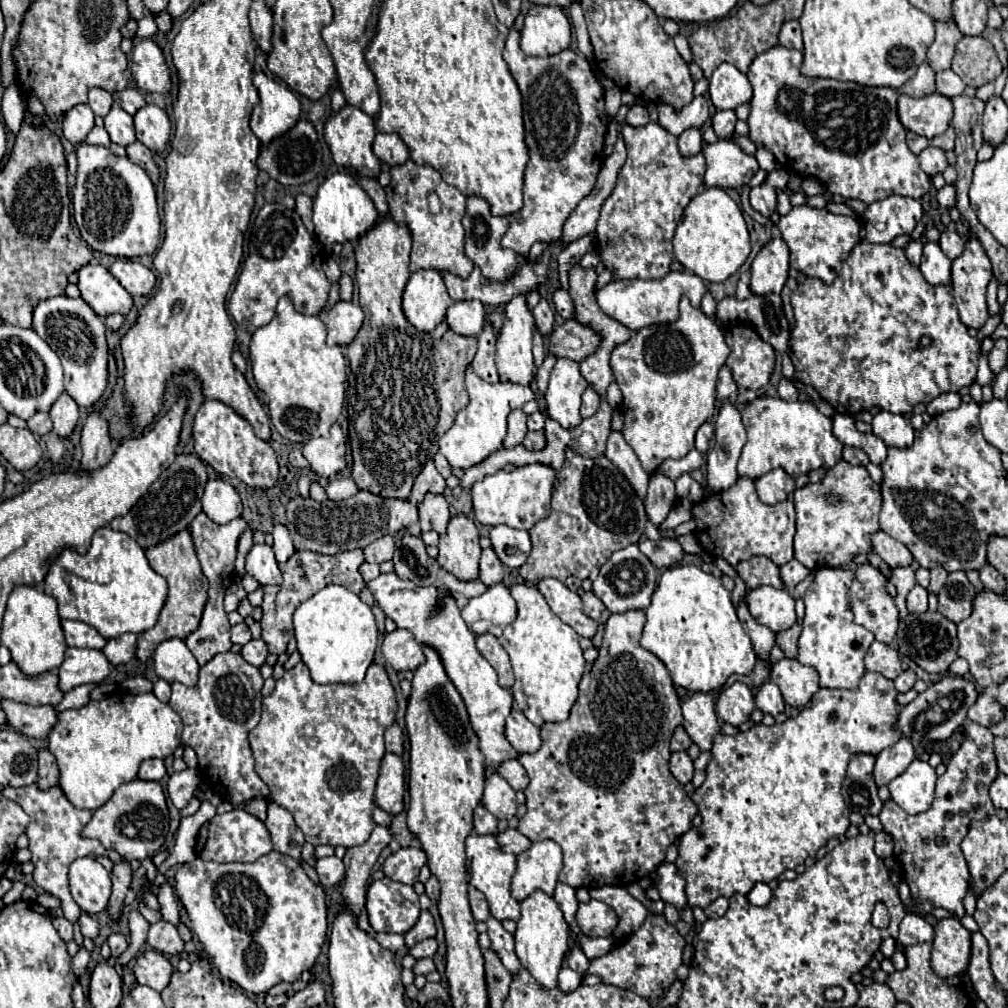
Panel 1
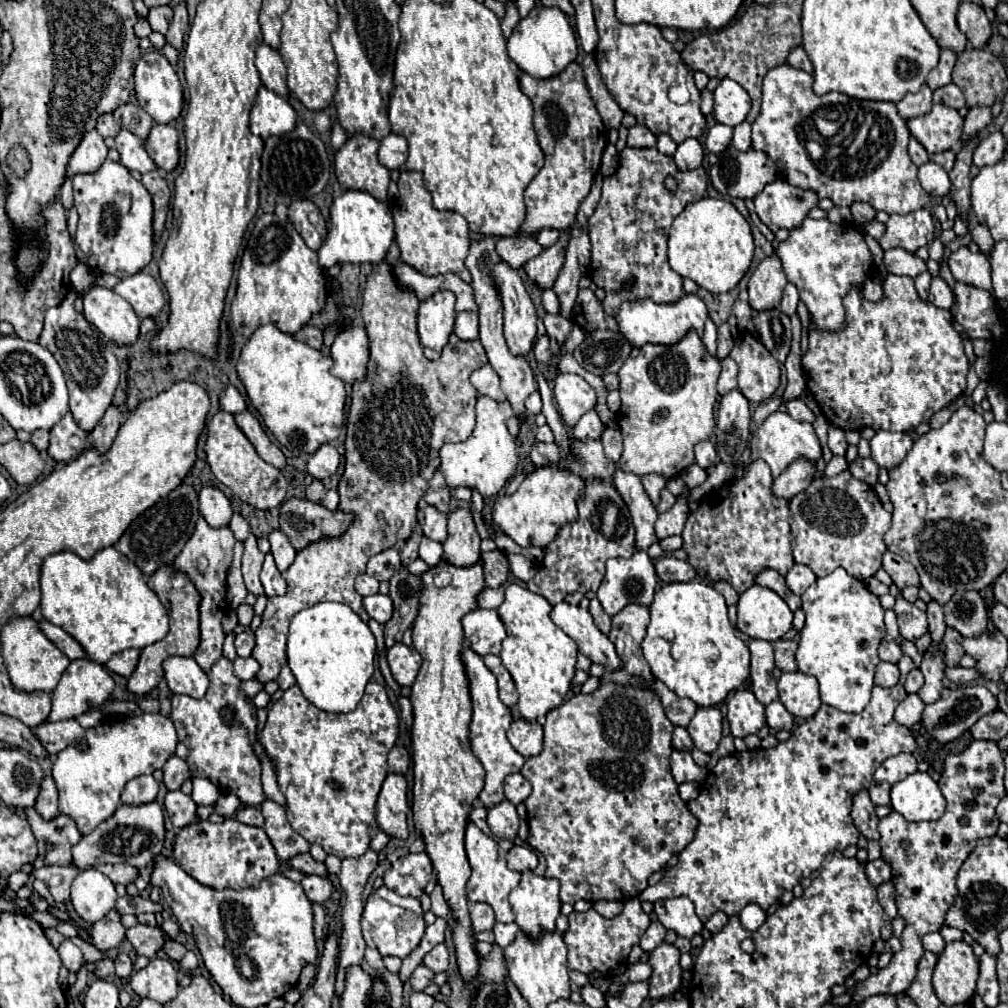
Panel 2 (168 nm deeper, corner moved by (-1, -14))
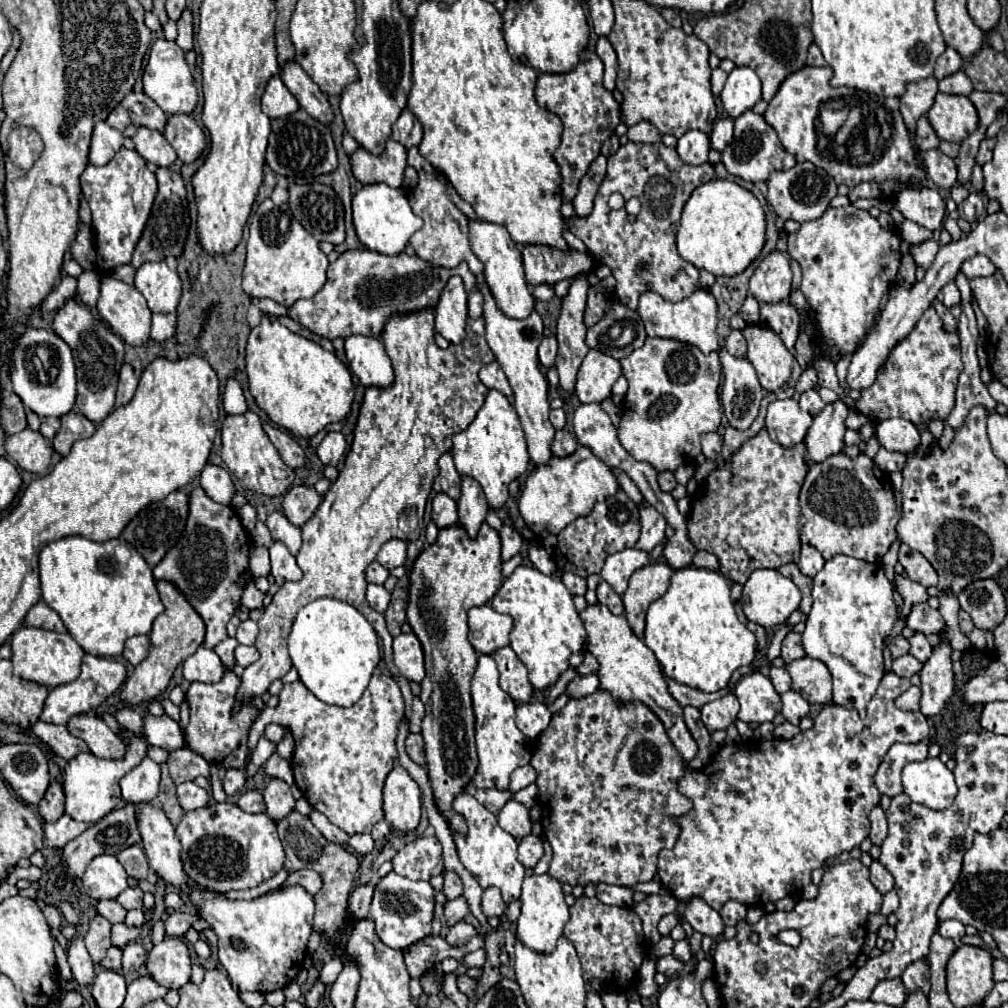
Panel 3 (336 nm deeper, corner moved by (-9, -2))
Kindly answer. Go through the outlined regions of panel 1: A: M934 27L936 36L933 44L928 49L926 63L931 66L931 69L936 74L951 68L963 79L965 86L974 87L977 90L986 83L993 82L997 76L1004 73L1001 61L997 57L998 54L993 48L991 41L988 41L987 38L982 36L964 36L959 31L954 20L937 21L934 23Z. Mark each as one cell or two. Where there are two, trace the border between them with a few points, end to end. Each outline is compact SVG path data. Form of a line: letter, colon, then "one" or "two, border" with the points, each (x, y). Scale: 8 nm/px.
A: two, border (964, 36), (955, 45), (951, 67)

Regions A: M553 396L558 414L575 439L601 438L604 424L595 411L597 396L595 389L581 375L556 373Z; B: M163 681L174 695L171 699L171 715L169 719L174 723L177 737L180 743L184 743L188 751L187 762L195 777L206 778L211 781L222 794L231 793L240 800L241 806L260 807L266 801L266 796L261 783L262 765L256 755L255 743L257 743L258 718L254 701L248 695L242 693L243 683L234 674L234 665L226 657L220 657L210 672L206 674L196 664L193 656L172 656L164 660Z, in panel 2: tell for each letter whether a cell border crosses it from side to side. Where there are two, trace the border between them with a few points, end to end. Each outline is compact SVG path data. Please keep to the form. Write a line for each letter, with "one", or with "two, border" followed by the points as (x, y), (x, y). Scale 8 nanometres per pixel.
A: two, border (594, 409), (590, 408), (575, 423), (571, 430)
B: two, border (207, 674), (208, 686), (201, 698), (193, 698), (180, 693), (174, 694)

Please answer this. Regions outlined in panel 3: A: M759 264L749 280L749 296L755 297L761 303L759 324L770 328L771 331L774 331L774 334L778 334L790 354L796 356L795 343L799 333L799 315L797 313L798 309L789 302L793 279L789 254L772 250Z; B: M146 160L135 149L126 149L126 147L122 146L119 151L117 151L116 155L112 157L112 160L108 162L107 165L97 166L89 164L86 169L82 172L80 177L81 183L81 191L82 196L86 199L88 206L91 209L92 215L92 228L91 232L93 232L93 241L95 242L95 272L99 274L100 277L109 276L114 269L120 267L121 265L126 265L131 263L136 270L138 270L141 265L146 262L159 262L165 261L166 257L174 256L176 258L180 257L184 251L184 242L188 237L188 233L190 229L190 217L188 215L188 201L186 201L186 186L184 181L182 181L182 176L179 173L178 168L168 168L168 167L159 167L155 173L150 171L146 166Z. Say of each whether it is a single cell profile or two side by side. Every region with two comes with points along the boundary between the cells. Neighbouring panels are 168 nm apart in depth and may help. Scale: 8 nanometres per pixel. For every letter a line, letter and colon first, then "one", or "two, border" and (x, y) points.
A: two, border (788, 302), (763, 302), (761, 304)
B: two, border (155, 173), (156, 194), (152, 201), (147, 221), (132, 251), (131, 262)

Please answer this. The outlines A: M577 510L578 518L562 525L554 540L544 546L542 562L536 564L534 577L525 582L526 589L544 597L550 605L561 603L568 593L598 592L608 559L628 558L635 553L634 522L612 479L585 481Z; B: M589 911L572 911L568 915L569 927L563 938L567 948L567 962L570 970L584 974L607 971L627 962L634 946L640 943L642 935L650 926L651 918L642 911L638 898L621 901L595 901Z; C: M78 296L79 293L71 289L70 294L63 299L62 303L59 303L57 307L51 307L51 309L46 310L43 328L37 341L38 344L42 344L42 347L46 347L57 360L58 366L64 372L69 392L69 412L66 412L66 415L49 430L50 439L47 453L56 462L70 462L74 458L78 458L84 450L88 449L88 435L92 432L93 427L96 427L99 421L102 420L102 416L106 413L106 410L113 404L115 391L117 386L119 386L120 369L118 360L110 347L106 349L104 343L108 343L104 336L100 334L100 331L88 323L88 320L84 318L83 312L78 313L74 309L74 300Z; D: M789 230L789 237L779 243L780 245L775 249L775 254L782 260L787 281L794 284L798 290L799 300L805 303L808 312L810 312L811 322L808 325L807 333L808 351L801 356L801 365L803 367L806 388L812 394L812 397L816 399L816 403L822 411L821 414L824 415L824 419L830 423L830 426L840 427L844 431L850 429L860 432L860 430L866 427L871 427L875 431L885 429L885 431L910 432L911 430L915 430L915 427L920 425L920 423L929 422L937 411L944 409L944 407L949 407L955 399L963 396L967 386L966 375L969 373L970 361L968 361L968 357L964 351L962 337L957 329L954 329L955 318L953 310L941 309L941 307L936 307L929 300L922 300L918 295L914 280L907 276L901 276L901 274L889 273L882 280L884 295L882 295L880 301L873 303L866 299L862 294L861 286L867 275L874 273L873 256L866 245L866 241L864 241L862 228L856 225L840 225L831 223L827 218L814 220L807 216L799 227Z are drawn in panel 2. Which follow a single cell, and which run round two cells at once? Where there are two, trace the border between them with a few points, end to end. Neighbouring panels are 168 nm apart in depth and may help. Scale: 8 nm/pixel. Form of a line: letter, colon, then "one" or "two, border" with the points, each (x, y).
A: one
B: two, border (624, 903), (620, 912), (611, 918), (603, 916), (593, 909)
C: two, border (69, 412), (73, 420), (87, 435)
D: two, border (861, 285), (856, 283), (842, 298), (843, 327), (825, 330), (811, 322)

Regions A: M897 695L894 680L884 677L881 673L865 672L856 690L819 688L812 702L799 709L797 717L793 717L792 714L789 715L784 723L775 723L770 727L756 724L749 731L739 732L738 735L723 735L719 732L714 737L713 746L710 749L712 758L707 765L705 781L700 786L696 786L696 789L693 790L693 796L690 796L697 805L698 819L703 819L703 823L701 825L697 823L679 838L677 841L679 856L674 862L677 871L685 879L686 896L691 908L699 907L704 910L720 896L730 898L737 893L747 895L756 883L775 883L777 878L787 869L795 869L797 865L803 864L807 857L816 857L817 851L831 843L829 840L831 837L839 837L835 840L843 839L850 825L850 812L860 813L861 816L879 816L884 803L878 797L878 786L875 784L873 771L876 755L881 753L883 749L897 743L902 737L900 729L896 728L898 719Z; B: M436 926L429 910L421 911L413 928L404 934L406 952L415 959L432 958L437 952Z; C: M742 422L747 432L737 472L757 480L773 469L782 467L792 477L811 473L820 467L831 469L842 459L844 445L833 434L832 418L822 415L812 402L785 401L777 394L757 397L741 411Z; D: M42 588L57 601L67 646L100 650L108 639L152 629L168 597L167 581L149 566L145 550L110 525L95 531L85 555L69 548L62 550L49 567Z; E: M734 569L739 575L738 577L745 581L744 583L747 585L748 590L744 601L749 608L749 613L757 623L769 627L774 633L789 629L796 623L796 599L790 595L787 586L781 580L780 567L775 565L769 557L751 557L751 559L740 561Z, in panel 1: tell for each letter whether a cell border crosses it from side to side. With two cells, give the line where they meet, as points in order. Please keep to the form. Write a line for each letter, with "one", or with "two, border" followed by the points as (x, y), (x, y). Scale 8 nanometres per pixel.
A: two, border (875, 756), (867, 753), (858, 753), (848, 761), (841, 785), (841, 794), (850, 811)
B: two, border (434, 938), (424, 938), (406, 951)
C: one
D: two, border (60, 618), (82, 620), (90, 624), (106, 640)
E: two, border (748, 589), (761, 584), (771, 584), (776, 588), (784, 588), (786, 590)

